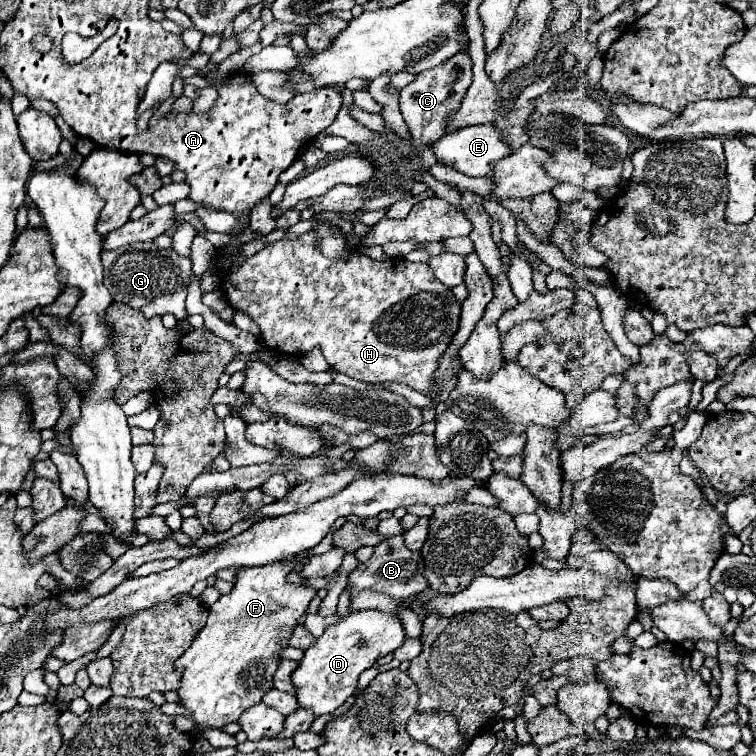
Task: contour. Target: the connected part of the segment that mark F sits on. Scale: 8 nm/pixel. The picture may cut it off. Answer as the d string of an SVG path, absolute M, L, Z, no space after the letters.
M291 559L289 563L239 569L231 593L221 595L209 607L207 625L175 661L175 667L181 669L177 703L191 711L197 725L215 725L219 729L233 723L273 687L273 673L279 665L277 653L285 647L293 627L307 613L307 605L315 597L315 591L305 587L305 579L301 583L289 583L285 579L291 569L303 569L303 563L305 559L301 563Z

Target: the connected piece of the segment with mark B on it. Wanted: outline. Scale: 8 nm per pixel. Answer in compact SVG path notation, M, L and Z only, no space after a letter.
M401 535L389 537L389 539L381 541L379 545L375 545L371 559L367 563L357 565L355 571L349 575L351 597L357 595L361 589L375 589L375 591L391 595L397 601L405 601L429 587L427 579L423 577L423 571L425 571L425 563L421 559L421 551L409 551L409 547L405 549Z

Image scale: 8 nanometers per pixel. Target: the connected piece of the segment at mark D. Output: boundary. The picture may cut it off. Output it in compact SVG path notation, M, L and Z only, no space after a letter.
M357 611L349 613L343 621L329 625L325 633L309 647L293 671L293 687L297 689L297 707L313 709L315 715L333 713L345 703L349 695L357 689L359 675L373 667L379 657L393 653L405 641L403 627L393 613L383 611Z

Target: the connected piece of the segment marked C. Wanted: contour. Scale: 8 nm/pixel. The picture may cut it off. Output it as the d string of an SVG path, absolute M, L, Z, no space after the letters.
M461 49L457 55L443 61L441 65L417 75L415 81L411 81L401 91L401 99L399 99L401 113L413 135L415 145L431 145L443 135L441 123L445 115L449 115L459 107L459 101L463 99L469 85L471 85L471 59L469 59L469 51Z

